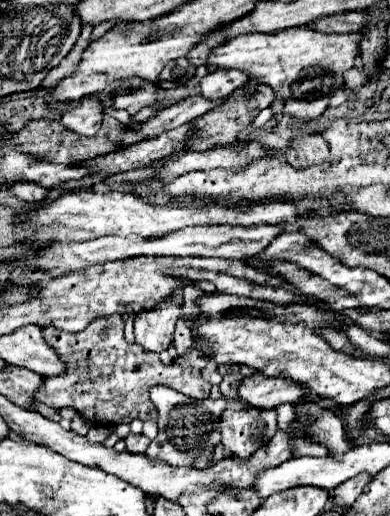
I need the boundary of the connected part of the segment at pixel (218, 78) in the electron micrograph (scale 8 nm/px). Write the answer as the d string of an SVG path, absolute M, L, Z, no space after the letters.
M216 69L212 73L208 73L202 81L200 81L200 89L202 95L206 99L220 99L230 95L232 91L240 89L242 85L246 85L250 81L250 73L246 71L236 71L236 69Z

